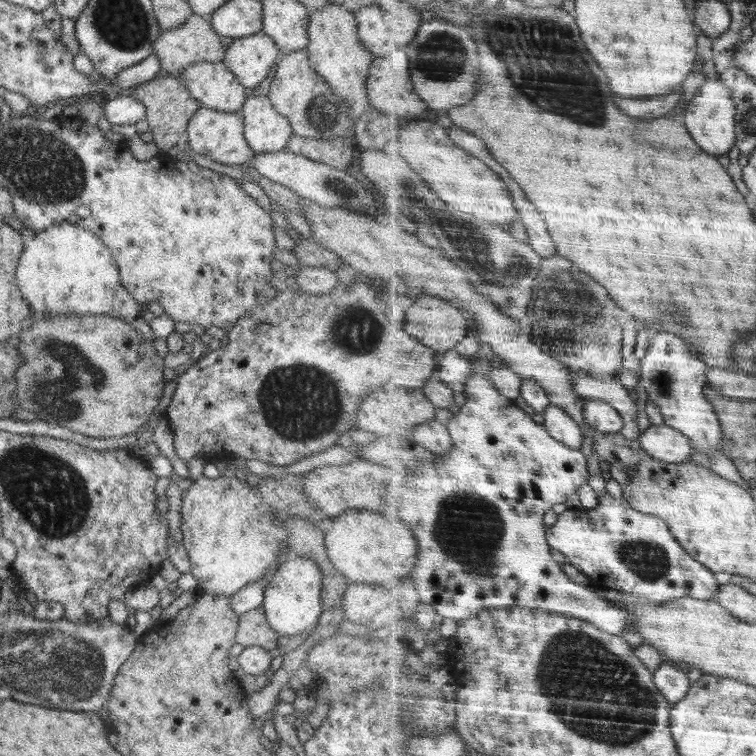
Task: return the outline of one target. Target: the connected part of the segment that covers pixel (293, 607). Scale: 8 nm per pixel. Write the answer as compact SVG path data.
M290 555L277 566L269 584L264 588L262 608L270 628L282 636L298 636L319 624L324 608L321 601L323 574L312 559Z

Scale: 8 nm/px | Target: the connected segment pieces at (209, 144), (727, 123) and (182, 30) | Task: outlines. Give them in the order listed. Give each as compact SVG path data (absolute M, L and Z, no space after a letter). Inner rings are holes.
M201 106L194 112L194 116L190 116L184 140L196 153L228 166L250 164L255 154L244 138L244 123L240 113L220 112Z
M719 75L706 80L691 100L685 111L685 125L706 152L717 156L728 155L737 145L737 110L737 100L734 99L732 88Z
M194 13L182 26L170 30L162 29L152 47L152 53L160 59L160 68L164 75L176 75L198 62L220 62L225 54L224 46L220 43L220 35L214 31L205 17Z

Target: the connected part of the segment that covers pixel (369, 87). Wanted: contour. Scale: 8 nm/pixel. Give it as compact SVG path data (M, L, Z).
M406 48L400 53L387 54L375 57L370 62L370 72L366 76L366 95L370 99L373 109L386 116L401 116L403 118L422 118L431 106L420 95L414 86L413 72L411 69L410 55Z

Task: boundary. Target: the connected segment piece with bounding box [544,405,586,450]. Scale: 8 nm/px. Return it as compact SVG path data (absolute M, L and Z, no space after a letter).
M551 405L544 414L546 427L558 440L578 450L584 446L584 438L586 438L584 429L564 408Z

